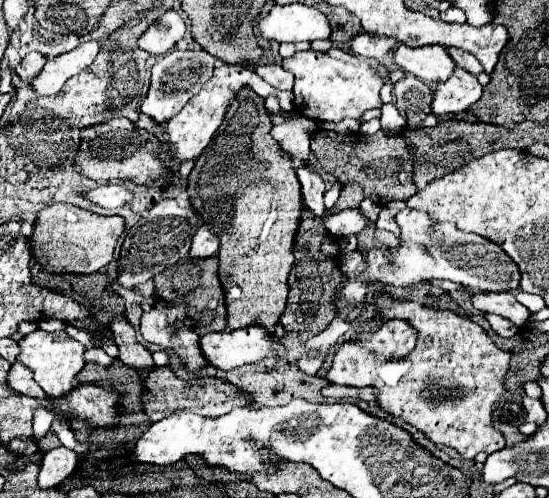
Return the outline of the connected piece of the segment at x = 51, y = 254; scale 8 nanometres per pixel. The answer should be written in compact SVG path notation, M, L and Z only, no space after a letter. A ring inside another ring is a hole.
M53 204L39 212L35 232L31 236L31 252L45 272L91 274L113 260L115 244L123 232L125 220L121 216L93 214L75 204Z

